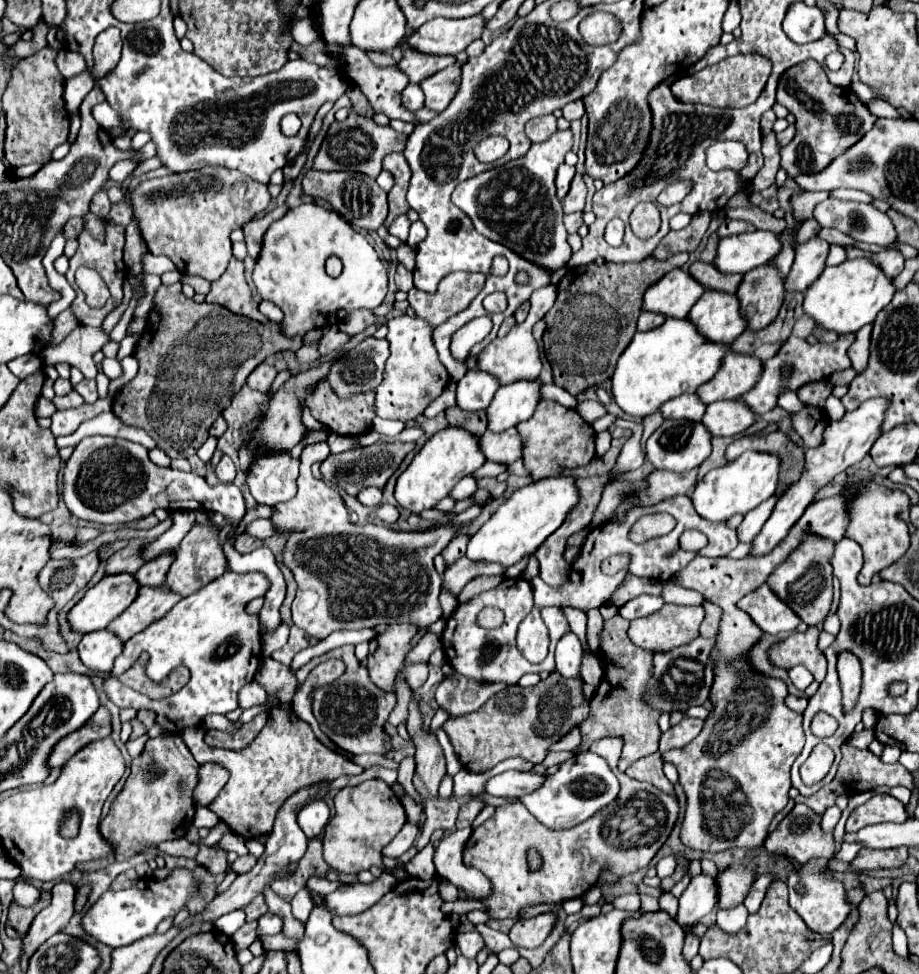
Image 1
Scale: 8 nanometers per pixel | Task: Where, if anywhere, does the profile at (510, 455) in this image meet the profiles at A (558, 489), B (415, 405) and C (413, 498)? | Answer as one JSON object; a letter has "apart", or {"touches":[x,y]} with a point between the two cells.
{"A":"apart","B":"apart","C":{"touches":[479,449]}}

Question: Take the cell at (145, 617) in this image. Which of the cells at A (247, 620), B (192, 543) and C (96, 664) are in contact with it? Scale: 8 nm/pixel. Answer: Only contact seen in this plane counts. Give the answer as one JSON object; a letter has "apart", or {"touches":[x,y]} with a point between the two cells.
{"A":{"touches":[153,621]},"B":{"touches":[173,591]},"C":{"touches":[115,634]}}

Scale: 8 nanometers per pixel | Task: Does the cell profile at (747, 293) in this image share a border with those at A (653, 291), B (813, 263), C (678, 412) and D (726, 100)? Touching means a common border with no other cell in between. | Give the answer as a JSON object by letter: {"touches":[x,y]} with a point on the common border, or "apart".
{"A":"apart","B":{"touches":[783,284]},"C":"apart","D":"apart"}

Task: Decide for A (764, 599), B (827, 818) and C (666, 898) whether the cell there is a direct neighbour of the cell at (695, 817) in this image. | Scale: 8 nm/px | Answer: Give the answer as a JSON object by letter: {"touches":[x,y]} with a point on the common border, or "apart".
{"A":{"touches":[747,612]},"B":"apart","C":"apart"}

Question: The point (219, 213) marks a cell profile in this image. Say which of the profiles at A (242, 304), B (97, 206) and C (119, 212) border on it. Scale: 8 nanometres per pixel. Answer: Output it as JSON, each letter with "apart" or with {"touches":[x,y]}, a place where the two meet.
{"A":{"touches":[223,271]},"B":{"touches":[108,197]},"C":{"touches":[130,203]}}

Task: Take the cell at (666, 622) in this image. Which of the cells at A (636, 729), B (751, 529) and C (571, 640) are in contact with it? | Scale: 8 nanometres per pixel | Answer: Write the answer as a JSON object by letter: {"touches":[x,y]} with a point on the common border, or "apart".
{"A":{"touches":[635,643]},"B":"apart","C":"apart"}

